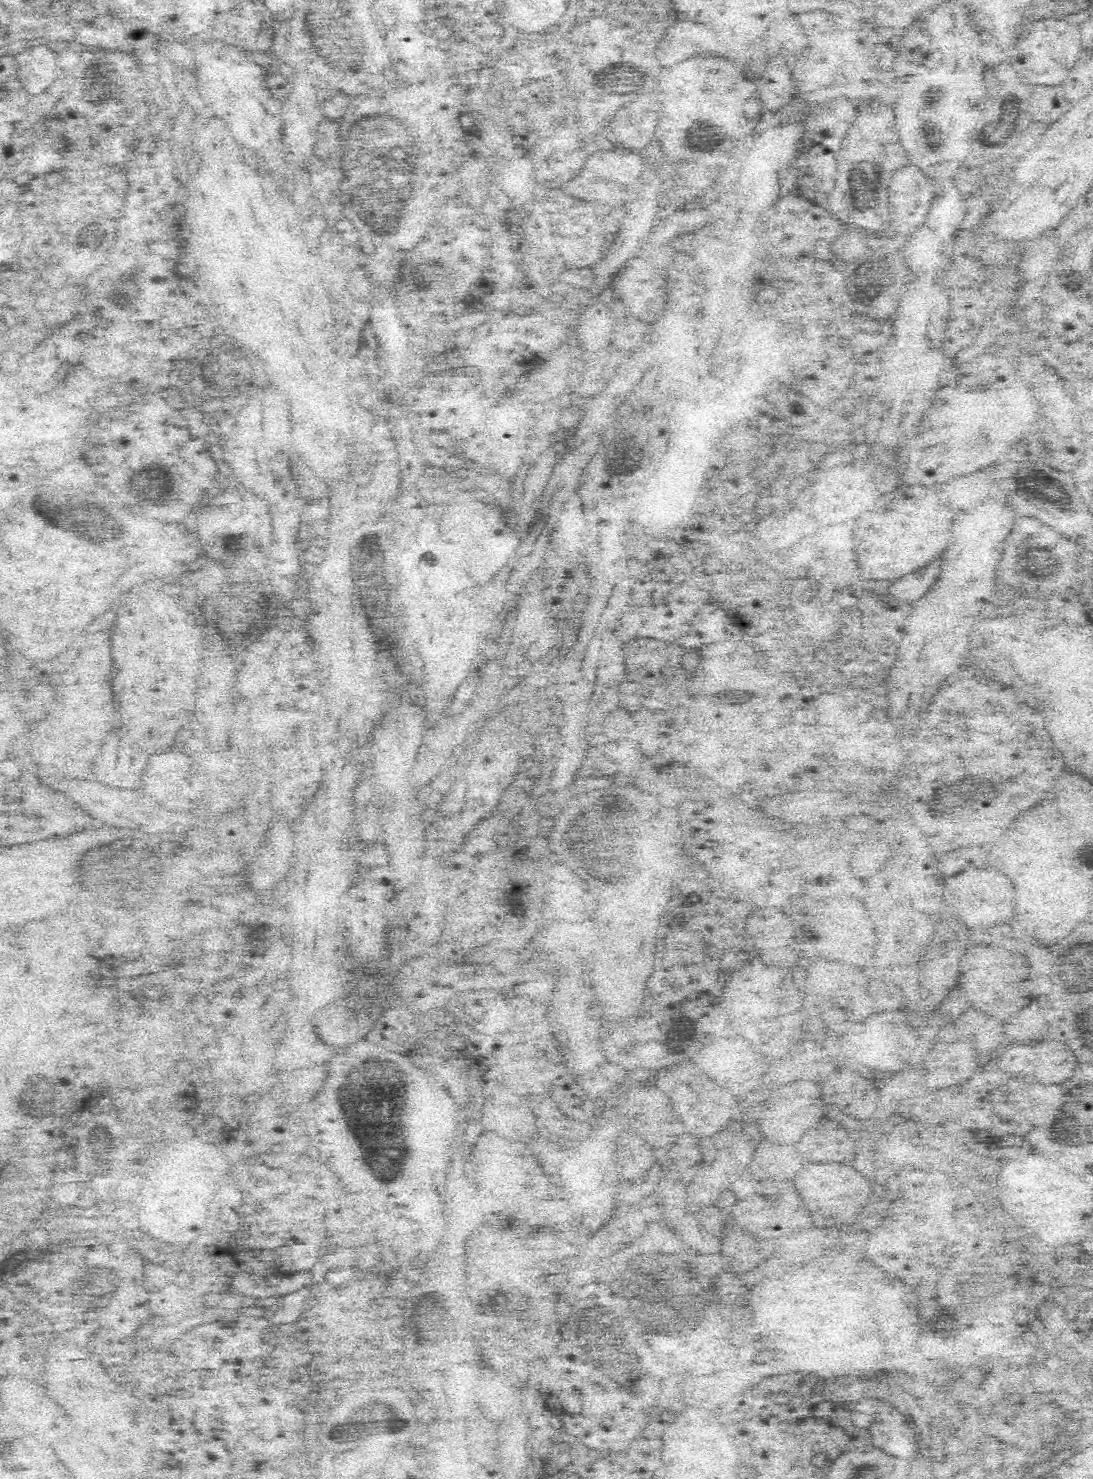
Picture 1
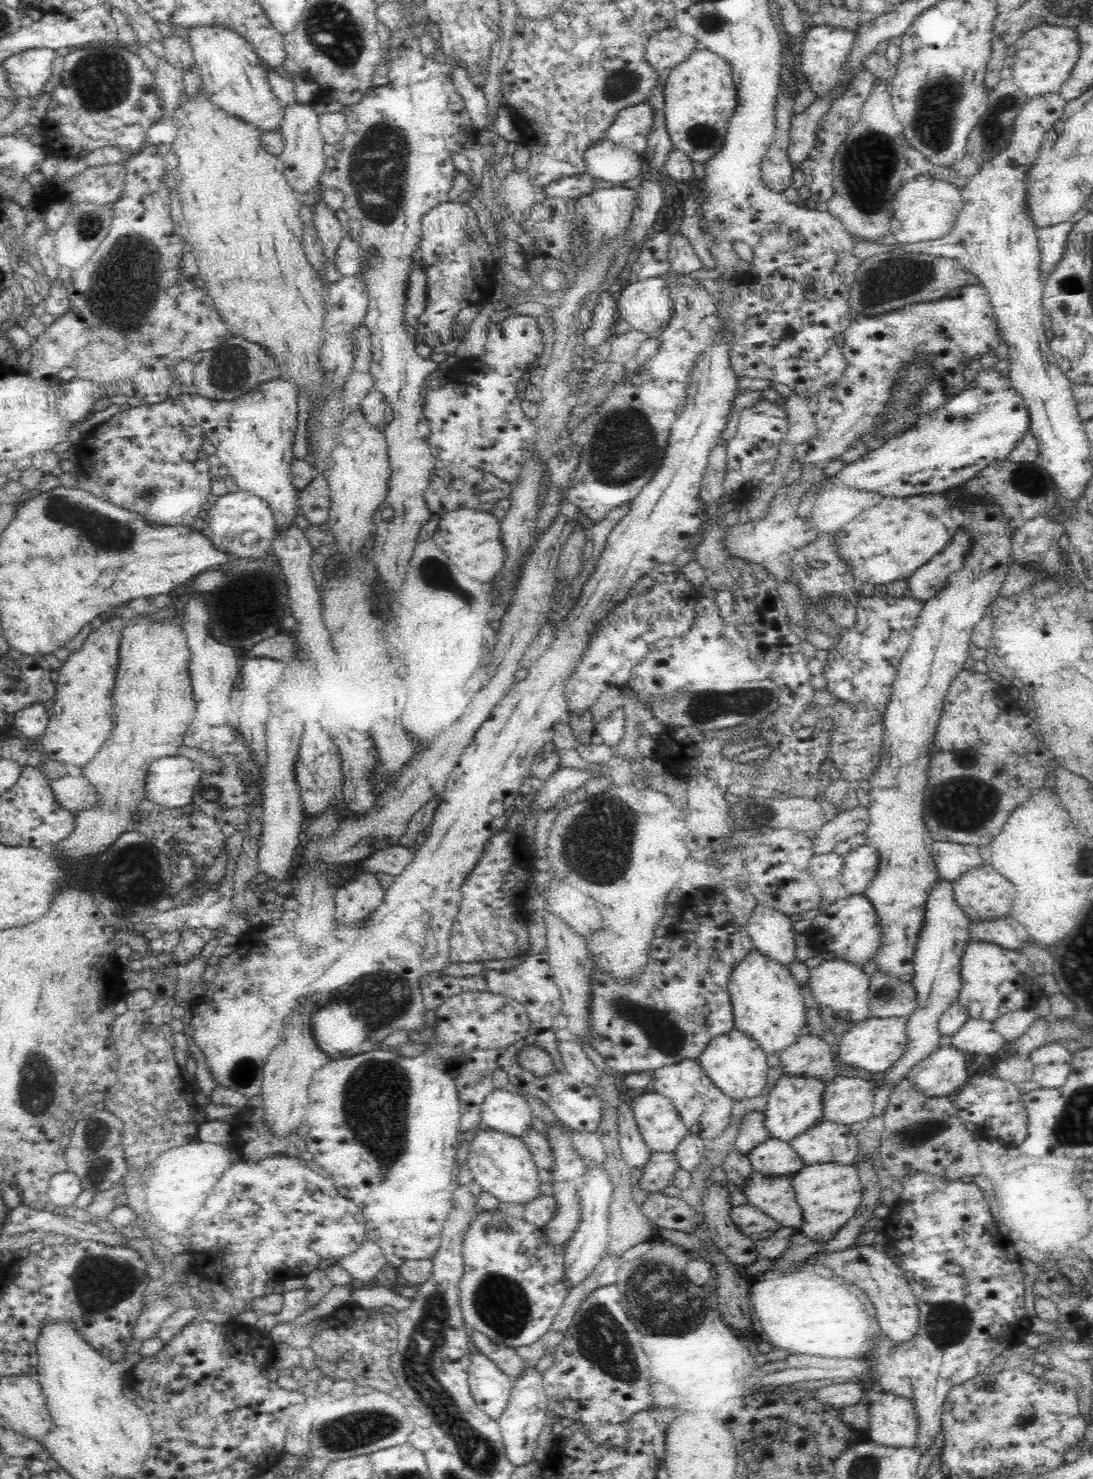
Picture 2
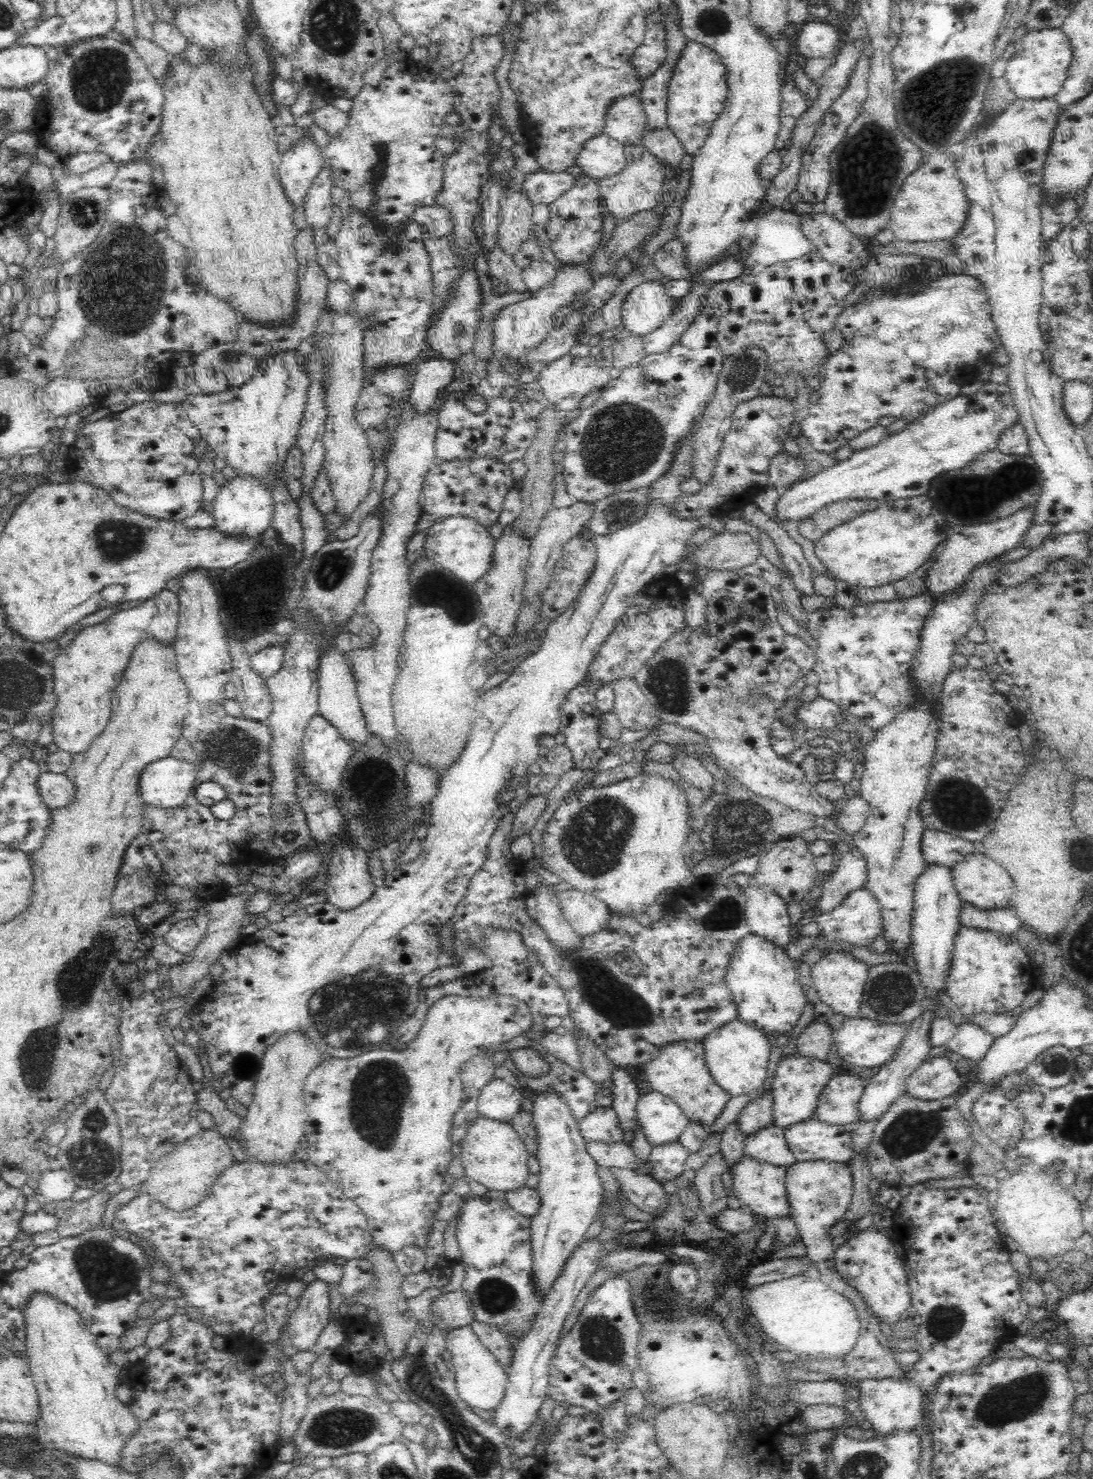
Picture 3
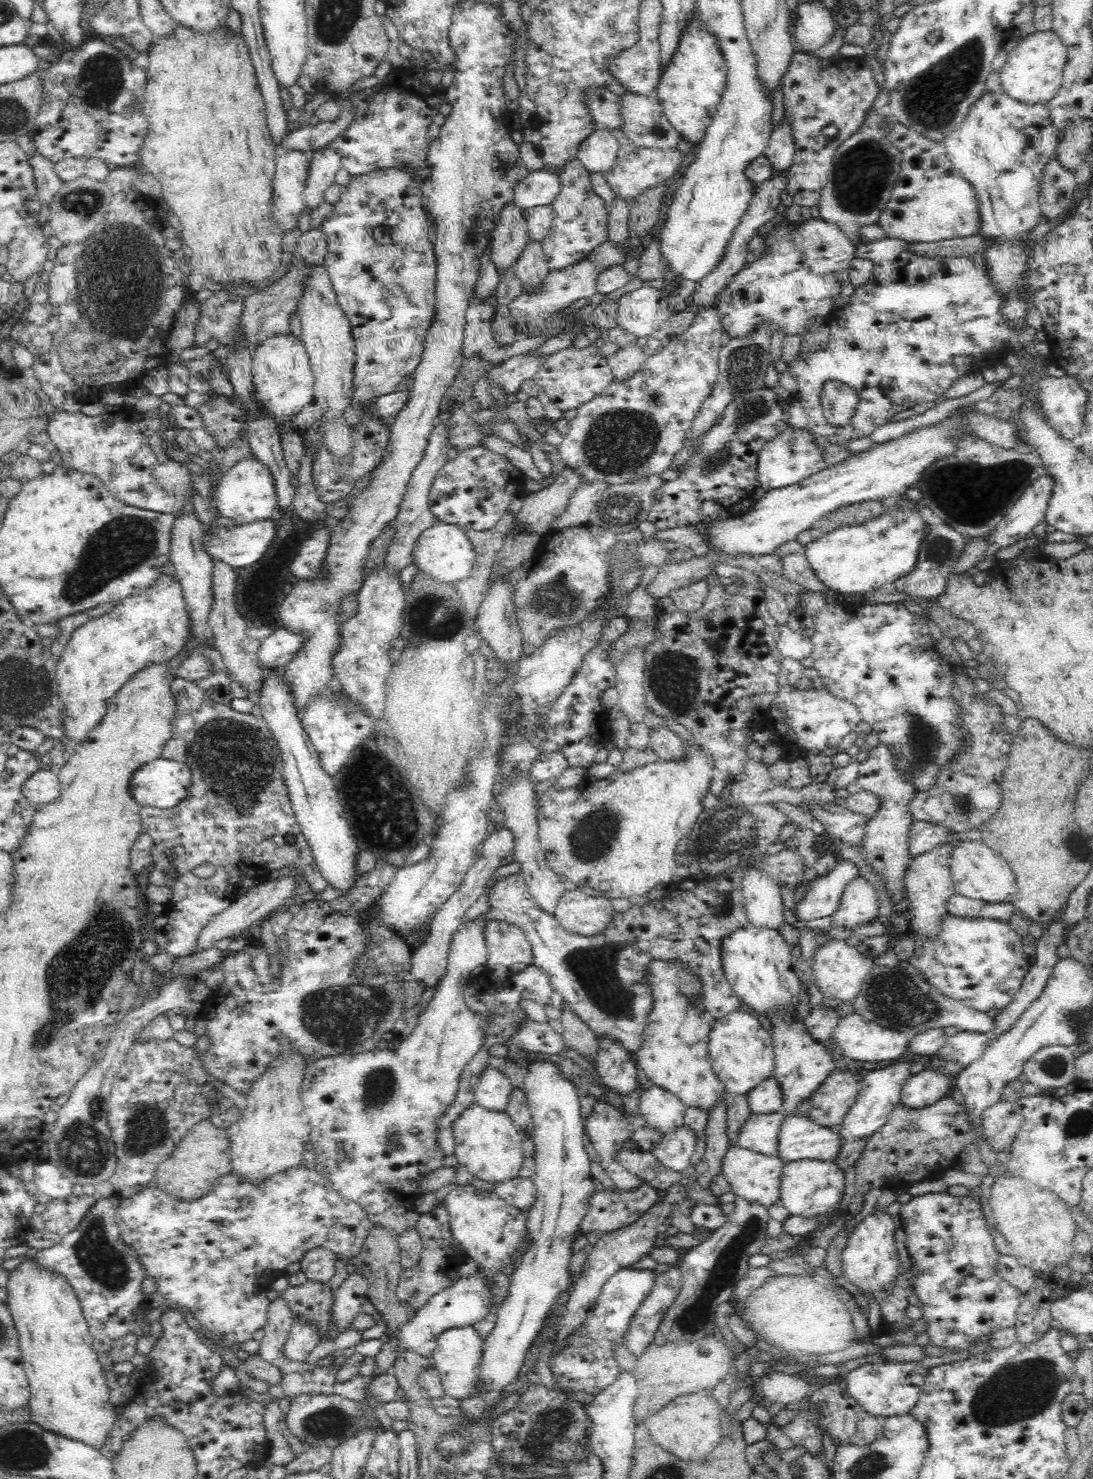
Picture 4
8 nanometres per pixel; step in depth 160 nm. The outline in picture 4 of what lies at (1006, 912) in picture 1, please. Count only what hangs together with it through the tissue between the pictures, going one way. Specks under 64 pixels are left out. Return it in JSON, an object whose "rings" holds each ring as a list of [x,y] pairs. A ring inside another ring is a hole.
{"rings":[[[963,837],[951,852],[950,868],[956,895],[987,903],[1010,903],[1017,892],[1011,866],[984,841],[968,841]]]}

